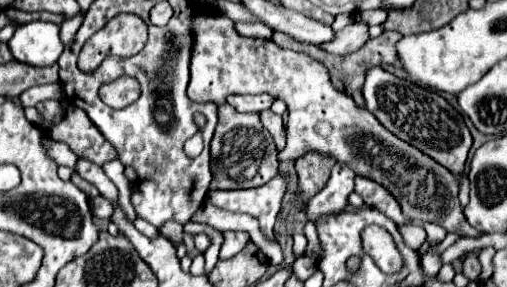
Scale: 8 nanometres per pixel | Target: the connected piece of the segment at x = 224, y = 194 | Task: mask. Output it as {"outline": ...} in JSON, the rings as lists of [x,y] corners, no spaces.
{"outline":[[[278,172],[268,184],[258,188],[238,190],[214,190],[207,192],[206,202],[230,212],[246,212],[258,218],[262,232],[268,238],[276,240],[274,222],[282,210],[282,198],[288,190],[288,172]]]}

